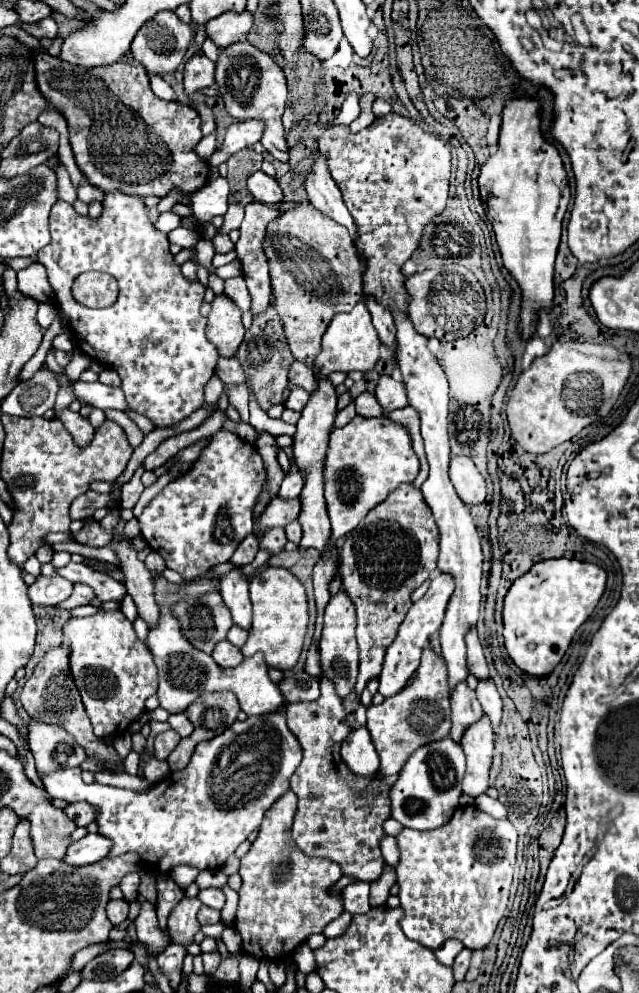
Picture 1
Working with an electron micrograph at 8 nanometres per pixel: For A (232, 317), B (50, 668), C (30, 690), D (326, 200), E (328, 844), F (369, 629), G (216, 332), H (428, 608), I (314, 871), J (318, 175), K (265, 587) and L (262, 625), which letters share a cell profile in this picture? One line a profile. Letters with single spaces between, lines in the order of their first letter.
A G
B C
D J
E
F
H
I
K L

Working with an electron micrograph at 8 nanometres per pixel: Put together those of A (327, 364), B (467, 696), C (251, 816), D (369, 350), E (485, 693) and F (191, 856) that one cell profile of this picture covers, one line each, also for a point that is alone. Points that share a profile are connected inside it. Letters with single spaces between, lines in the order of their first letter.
A D
B
C F
E

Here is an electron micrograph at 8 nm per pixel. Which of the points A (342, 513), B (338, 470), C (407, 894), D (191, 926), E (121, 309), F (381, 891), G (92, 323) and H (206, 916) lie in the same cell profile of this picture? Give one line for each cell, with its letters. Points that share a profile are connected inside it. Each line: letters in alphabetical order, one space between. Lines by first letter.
A B
C
D
E G
F
H

